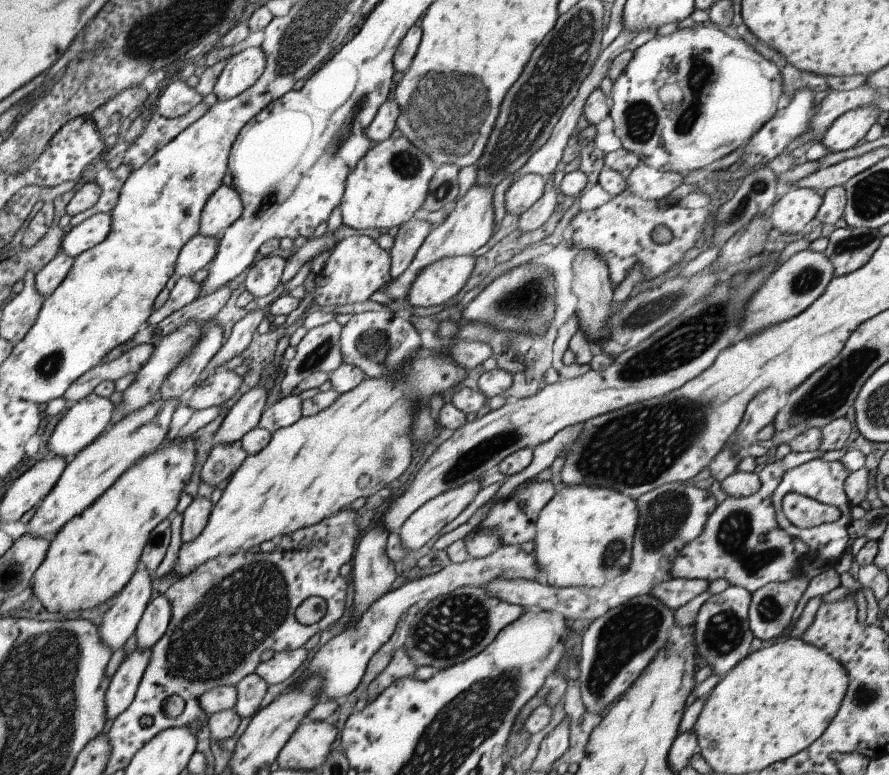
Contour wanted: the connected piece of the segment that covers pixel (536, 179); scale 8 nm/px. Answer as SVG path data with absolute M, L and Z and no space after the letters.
M540 175L521 176L505 192L505 211L519 217L543 195L545 184L546 180Z

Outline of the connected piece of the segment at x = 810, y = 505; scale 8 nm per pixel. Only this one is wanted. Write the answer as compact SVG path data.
M788 493L783 496L780 503L783 517L796 528L807 529L822 523L831 523L839 517L837 508L820 504L814 499Z

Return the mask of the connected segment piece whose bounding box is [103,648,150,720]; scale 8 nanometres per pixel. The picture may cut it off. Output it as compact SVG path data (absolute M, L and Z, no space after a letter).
M150 648L136 649L124 659L115 674L109 679L104 692L104 718L115 719L133 701L139 680L147 667Z

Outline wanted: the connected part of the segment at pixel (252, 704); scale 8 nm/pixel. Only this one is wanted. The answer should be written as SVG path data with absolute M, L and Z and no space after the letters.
M252 673L246 675L235 688L237 698L234 712L240 719L253 717L267 692L267 684L256 673Z

